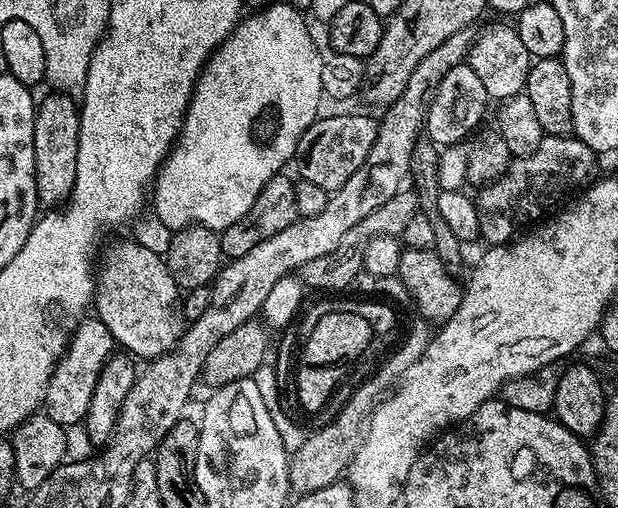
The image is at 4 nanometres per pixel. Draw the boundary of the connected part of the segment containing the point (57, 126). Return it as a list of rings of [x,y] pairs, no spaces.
[[[49,92],[45,99],[36,103],[35,116],[35,184],[37,185],[37,201],[42,207],[57,208],[69,201],[69,193],[75,184],[75,164],[79,152],[79,124],[81,123],[81,107],[78,99],[69,92]]]

